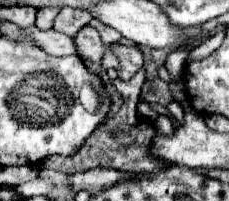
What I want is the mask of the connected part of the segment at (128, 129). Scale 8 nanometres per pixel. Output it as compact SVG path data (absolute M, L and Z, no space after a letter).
M142 67L130 81L114 81L114 87L118 89L118 93L124 95L124 103L122 103L120 111L114 117L110 117L106 123L102 123L94 131L94 137L86 139L86 143L78 149L74 159L72 157L70 159L68 157L48 157L42 165L46 169L56 169L56 171L64 171L64 173L80 173L80 171L90 171L96 167L114 167L114 169L138 171L138 173L144 173L144 171L158 173L158 171L166 171L168 167L172 167L170 163L158 159L154 153L148 151L150 143L154 141L156 131L154 131L152 123L138 117L138 113L136 113L138 95L140 95L144 79L146 79L146 69Z

